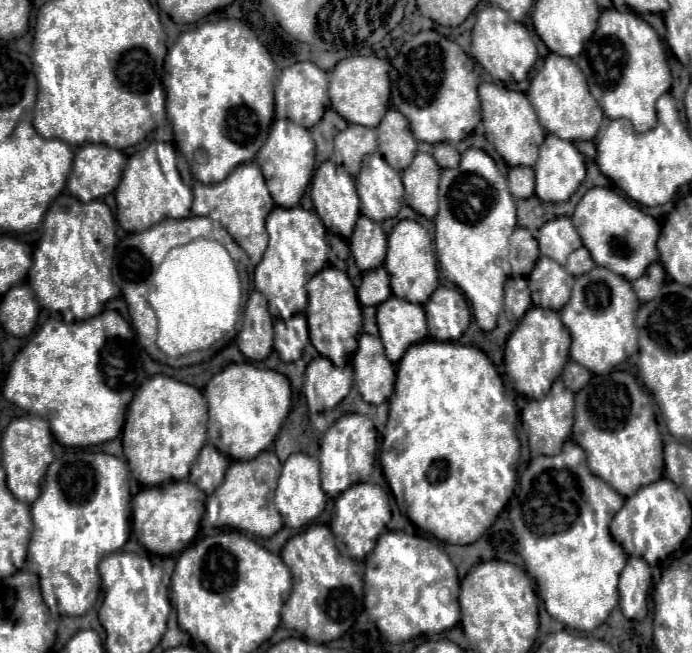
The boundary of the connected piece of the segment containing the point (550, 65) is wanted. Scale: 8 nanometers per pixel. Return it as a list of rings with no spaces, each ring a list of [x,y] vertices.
[[[550,53],[544,59],[544,67],[532,79],[526,95],[536,109],[540,125],[548,133],[552,133],[560,139],[566,139],[566,141],[590,141],[596,137],[604,113],[602,113],[602,107],[598,105],[598,101],[590,95],[588,83],[584,79],[580,67],[572,59]]]

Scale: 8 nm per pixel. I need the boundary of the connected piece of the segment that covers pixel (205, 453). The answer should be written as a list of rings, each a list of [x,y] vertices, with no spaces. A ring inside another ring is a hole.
[[[204,445],[196,463],[190,471],[190,483],[196,483],[206,495],[212,495],[216,487],[224,481],[224,473],[230,465],[230,459],[224,457],[214,445]]]

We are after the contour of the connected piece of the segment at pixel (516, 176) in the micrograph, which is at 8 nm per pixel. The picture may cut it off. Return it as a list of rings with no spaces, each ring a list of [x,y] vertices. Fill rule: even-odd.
[[[512,167],[508,173],[510,193],[516,199],[528,199],[534,195],[534,171],[530,167]]]

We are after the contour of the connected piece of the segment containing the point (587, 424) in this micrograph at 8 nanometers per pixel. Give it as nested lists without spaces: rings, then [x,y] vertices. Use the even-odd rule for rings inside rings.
[[[626,371],[594,375],[590,383],[576,393],[574,441],[584,449],[590,471],[624,497],[664,477],[662,437],[658,433],[650,395]]]

